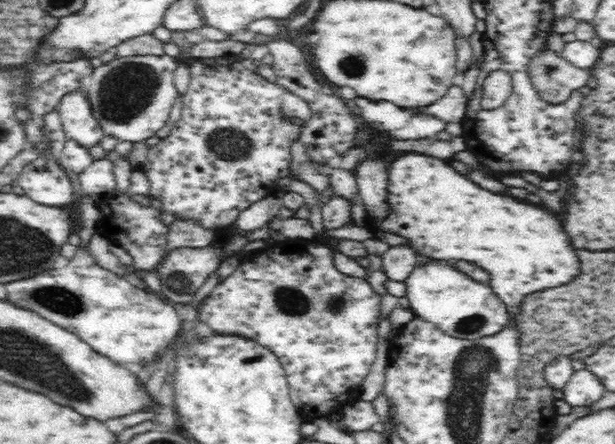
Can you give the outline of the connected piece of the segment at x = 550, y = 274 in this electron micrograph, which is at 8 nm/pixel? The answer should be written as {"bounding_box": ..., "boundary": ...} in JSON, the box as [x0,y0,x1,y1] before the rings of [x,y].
{"bounding_box":[371,154,582,313],"boundary":[[[422,154],[398,156],[390,172],[390,204],[396,204],[402,216],[383,224],[374,220],[374,226],[371,228],[373,231],[386,230],[408,236],[420,254],[432,256],[436,260],[466,260],[480,266],[490,274],[488,284],[507,304],[510,313],[512,306],[520,304],[526,295],[566,286],[582,274],[579,249],[574,246],[569,232],[554,212],[518,202],[512,196],[502,196],[484,190],[472,184],[458,170],[454,170],[442,160],[428,158]]]}

